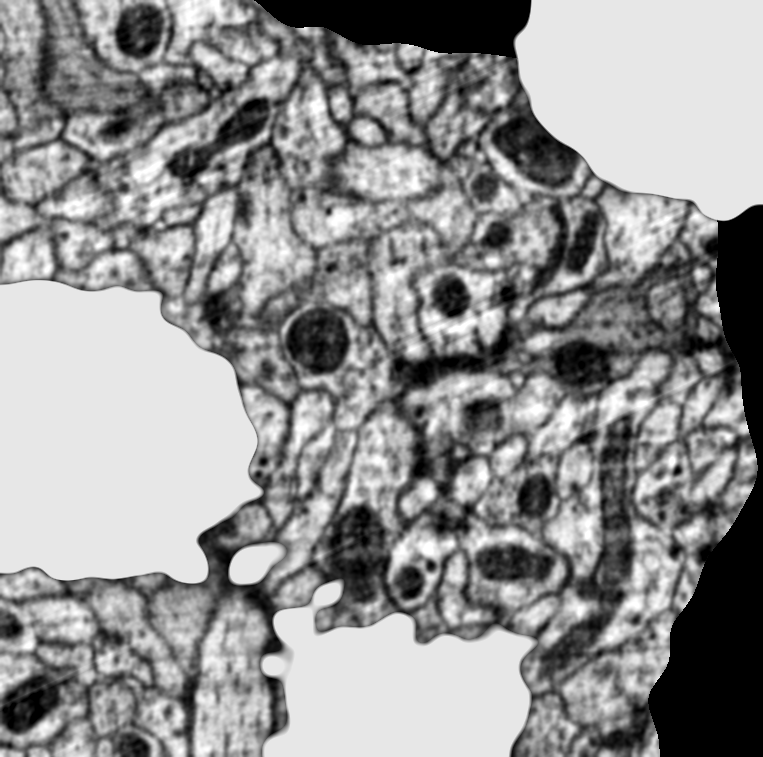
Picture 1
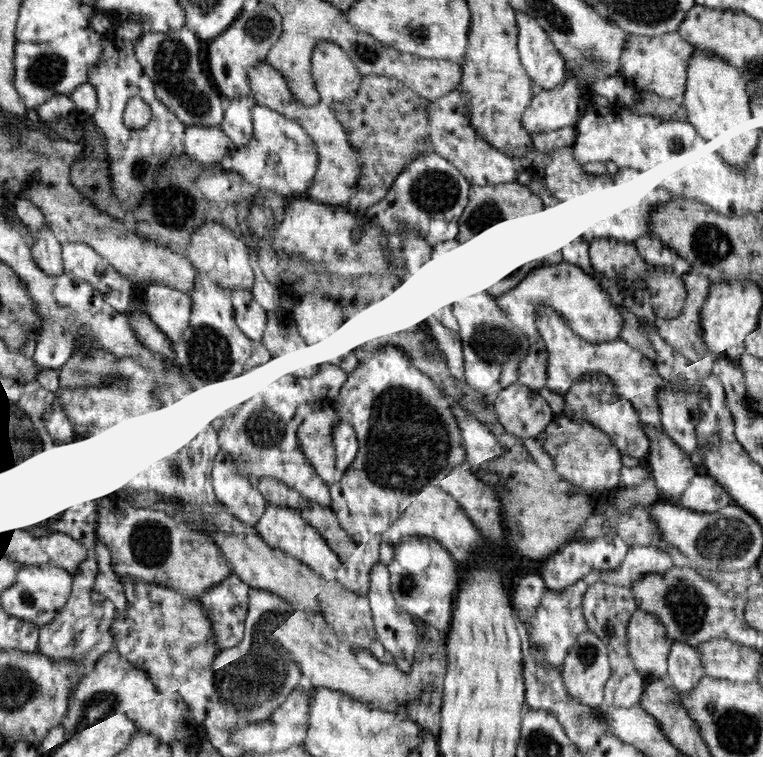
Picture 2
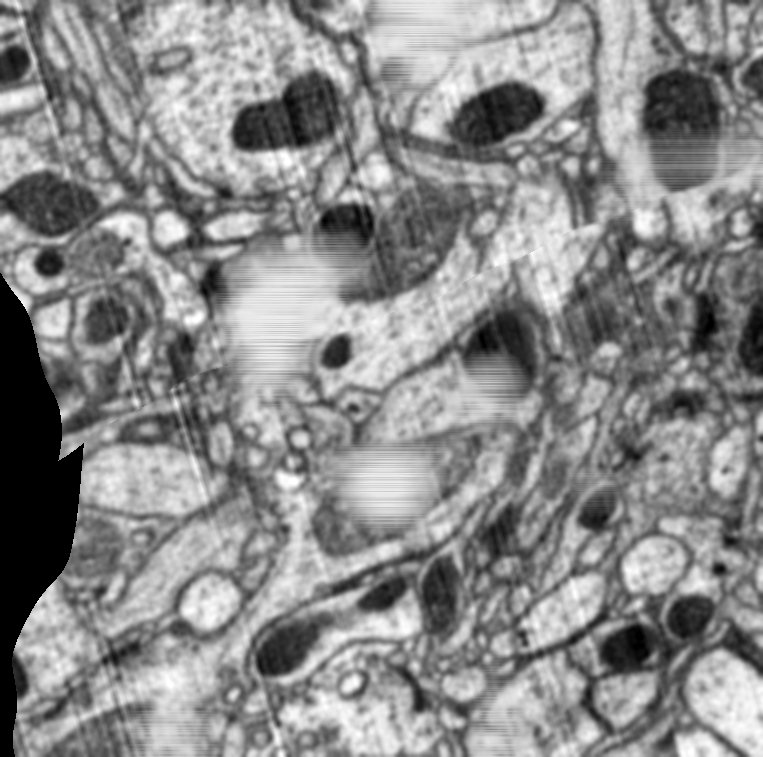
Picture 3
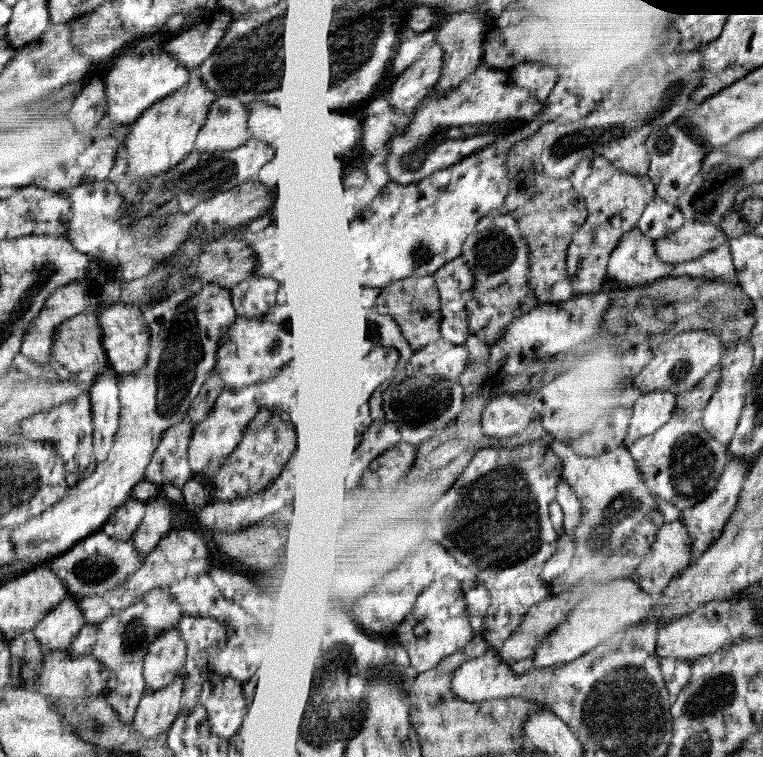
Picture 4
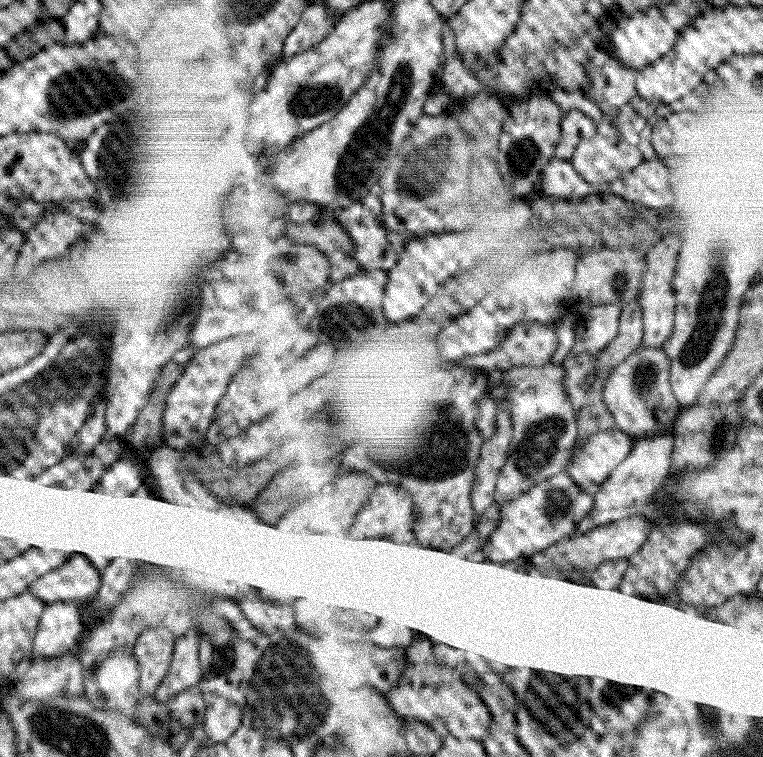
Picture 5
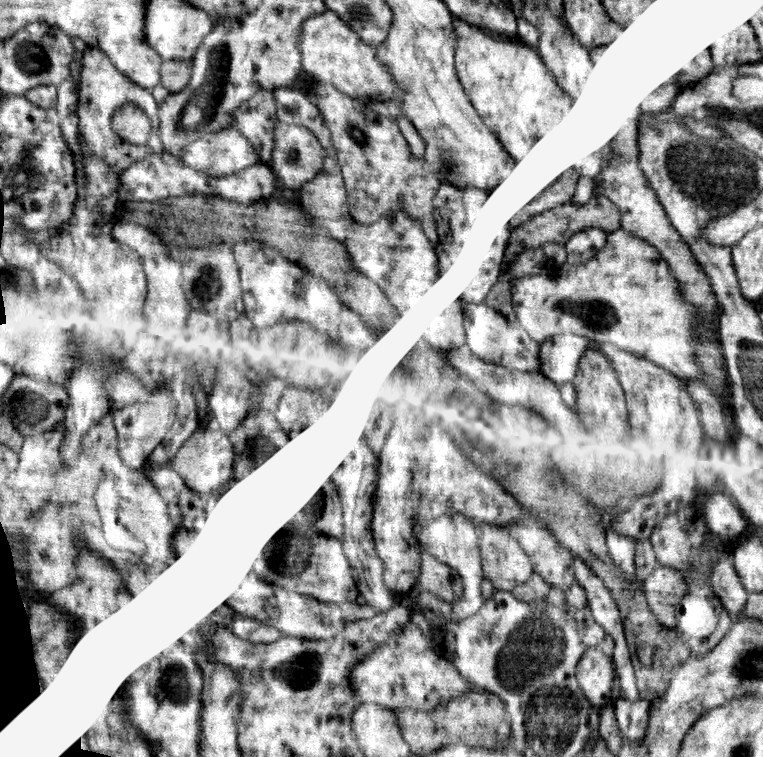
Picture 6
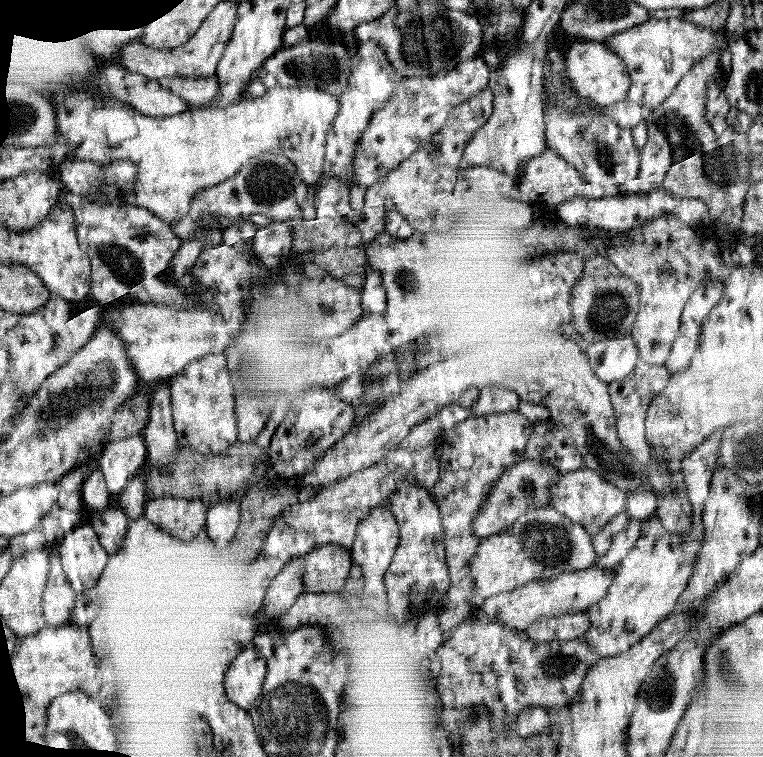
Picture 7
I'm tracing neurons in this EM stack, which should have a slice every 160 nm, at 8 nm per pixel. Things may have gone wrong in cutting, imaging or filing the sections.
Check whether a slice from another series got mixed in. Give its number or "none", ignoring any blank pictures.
3

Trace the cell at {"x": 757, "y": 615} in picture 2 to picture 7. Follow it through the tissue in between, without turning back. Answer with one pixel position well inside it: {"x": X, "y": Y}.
{"x": 83, "y": 561}

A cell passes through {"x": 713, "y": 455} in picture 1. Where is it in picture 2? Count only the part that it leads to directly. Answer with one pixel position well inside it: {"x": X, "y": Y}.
{"x": 48, "y": 254}

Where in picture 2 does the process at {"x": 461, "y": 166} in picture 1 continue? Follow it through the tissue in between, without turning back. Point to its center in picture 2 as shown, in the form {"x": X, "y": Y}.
{"x": 249, "y": 40}

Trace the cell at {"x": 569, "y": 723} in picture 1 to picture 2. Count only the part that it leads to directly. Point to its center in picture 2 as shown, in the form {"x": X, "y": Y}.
{"x": 226, "y": 604}

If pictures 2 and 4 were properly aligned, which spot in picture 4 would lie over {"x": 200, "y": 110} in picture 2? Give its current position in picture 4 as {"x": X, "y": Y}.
{"x": 710, "y": 220}

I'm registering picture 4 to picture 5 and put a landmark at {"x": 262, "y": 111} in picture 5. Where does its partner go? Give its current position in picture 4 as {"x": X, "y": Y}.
{"x": 345, "y": 173}

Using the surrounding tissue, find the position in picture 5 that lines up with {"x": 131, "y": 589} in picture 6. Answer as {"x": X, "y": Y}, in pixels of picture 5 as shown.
{"x": 663, "y": 578}

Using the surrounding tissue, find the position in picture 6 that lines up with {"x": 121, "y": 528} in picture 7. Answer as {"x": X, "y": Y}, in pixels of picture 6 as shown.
{"x": 722, "y": 528}

